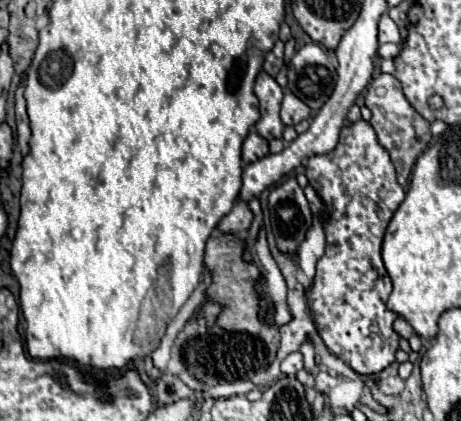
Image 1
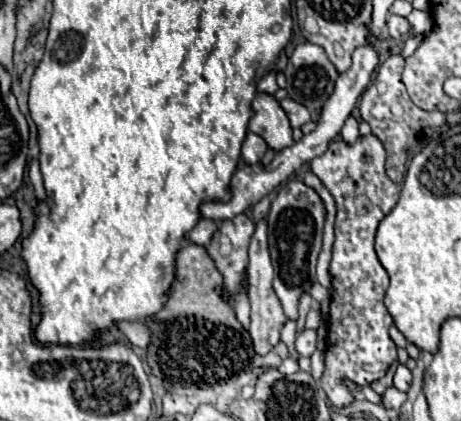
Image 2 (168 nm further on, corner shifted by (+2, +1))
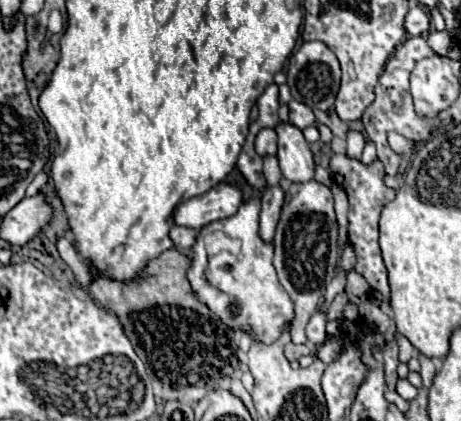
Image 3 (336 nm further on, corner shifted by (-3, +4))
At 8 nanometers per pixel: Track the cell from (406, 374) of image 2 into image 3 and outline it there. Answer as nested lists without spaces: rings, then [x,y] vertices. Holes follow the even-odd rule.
[[[398,380],[398,386],[396,386],[396,392],[404,398],[404,400],[414,400],[418,390],[408,382],[408,380]]]

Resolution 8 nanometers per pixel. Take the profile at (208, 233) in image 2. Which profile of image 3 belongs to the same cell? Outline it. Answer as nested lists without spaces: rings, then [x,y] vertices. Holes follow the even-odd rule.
[[[174,226],[170,228],[170,240],[174,242],[174,248],[182,254],[188,254],[190,246],[196,240],[196,232],[194,228],[184,228],[184,226]]]

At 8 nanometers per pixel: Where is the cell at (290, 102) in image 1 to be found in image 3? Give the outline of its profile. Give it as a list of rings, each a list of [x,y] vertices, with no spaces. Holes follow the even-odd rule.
[[[290,100],[288,108],[290,108],[290,124],[294,124],[300,130],[304,130],[308,126],[314,126],[314,122],[316,122],[314,120],[314,112],[306,104]]]

